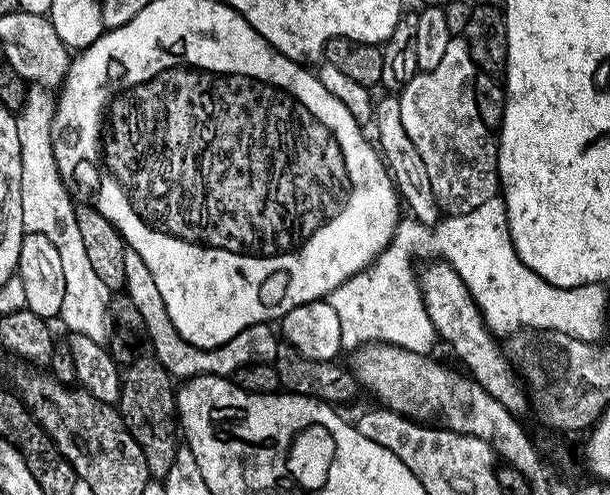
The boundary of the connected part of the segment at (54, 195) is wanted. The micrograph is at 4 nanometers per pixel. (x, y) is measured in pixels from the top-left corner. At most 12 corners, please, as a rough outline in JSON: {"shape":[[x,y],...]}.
{"shape":[[54,95],[16,113],[23,226],[55,242],[70,333],[109,339],[111,293],[88,260],[53,154]]}

